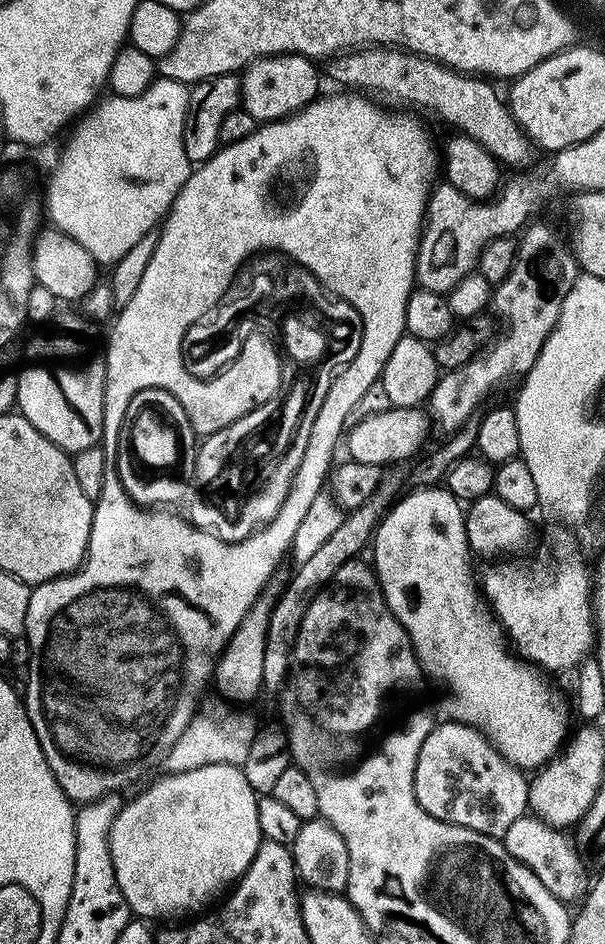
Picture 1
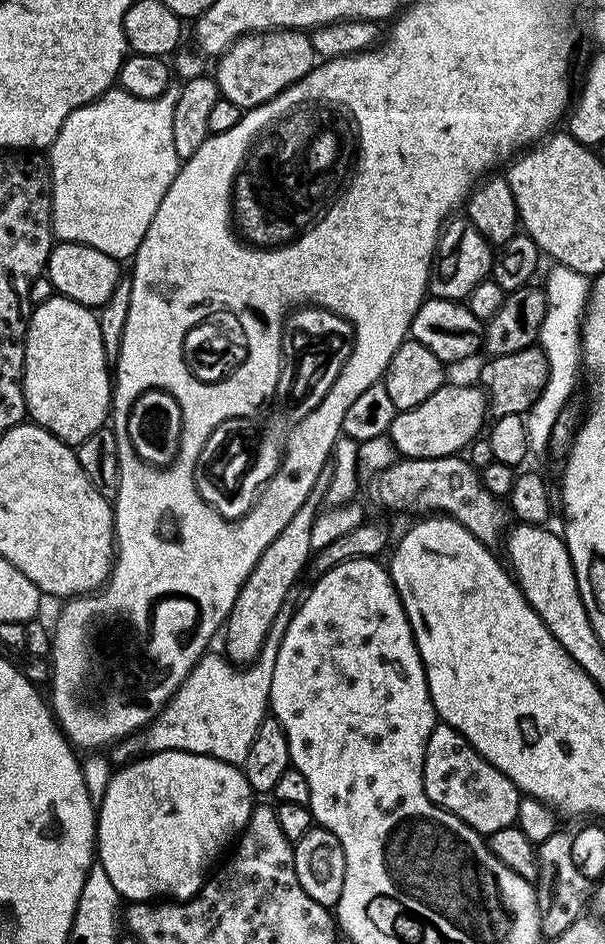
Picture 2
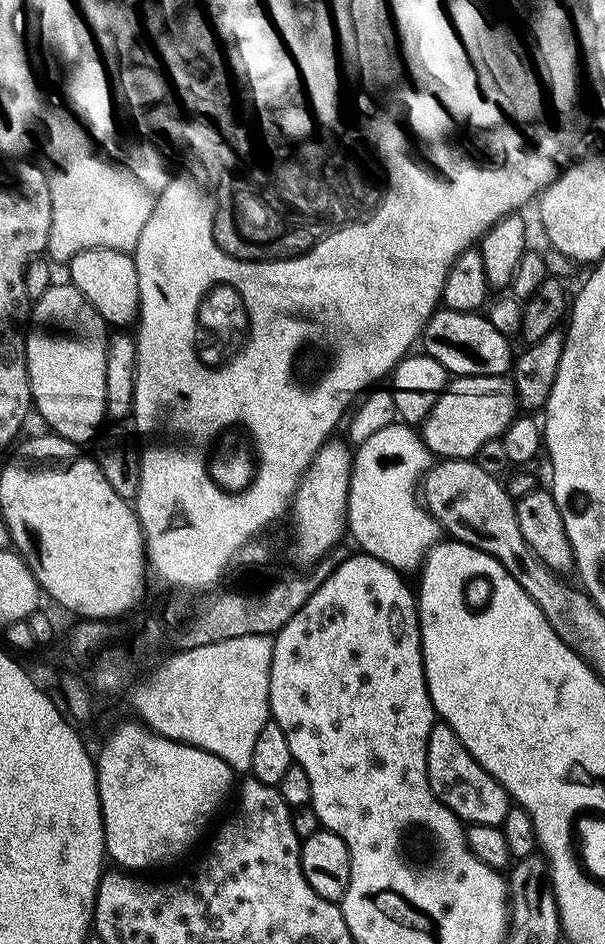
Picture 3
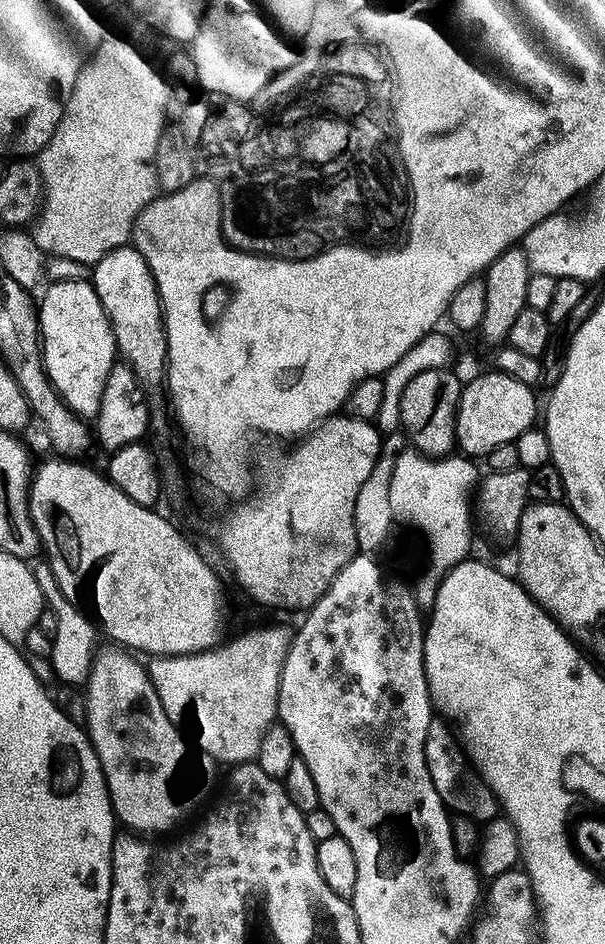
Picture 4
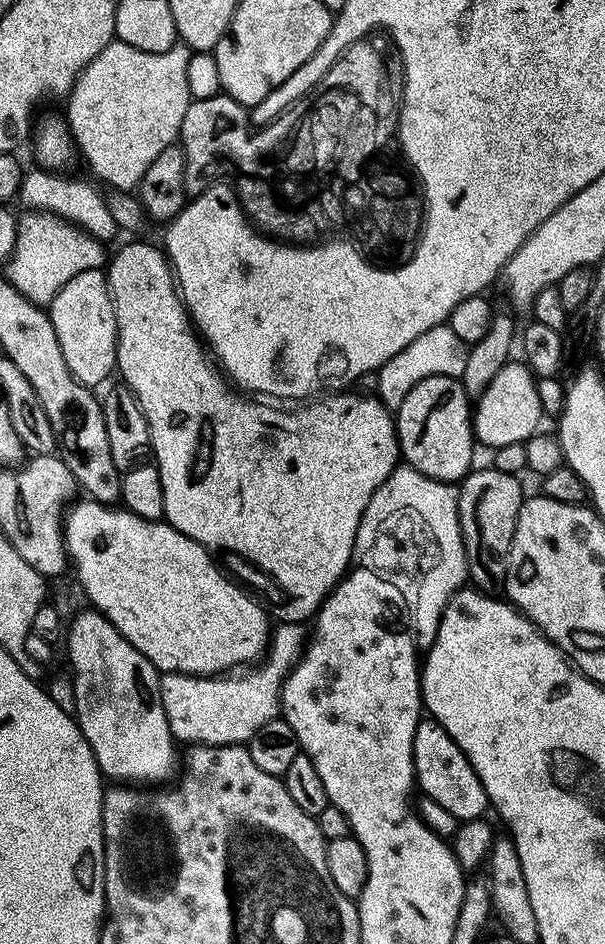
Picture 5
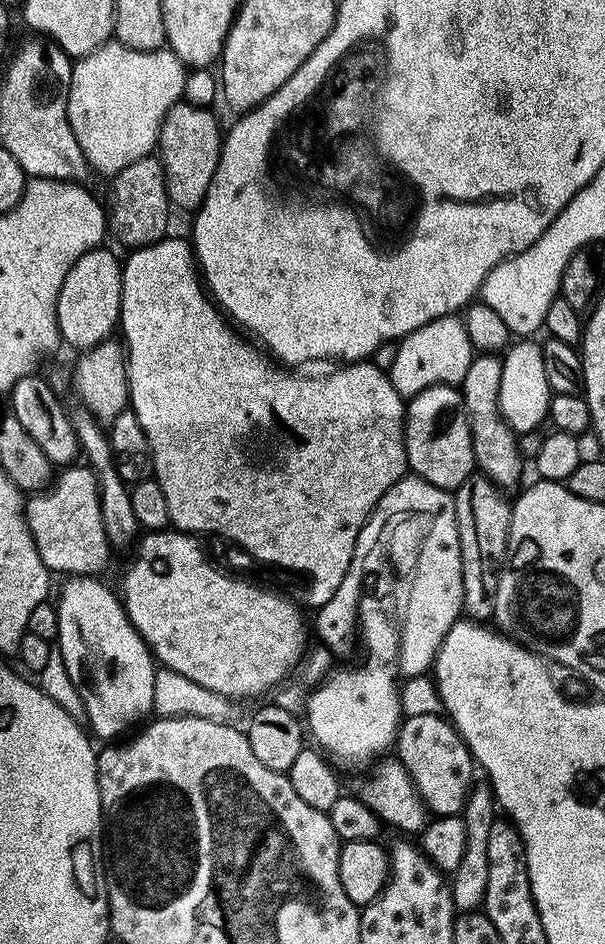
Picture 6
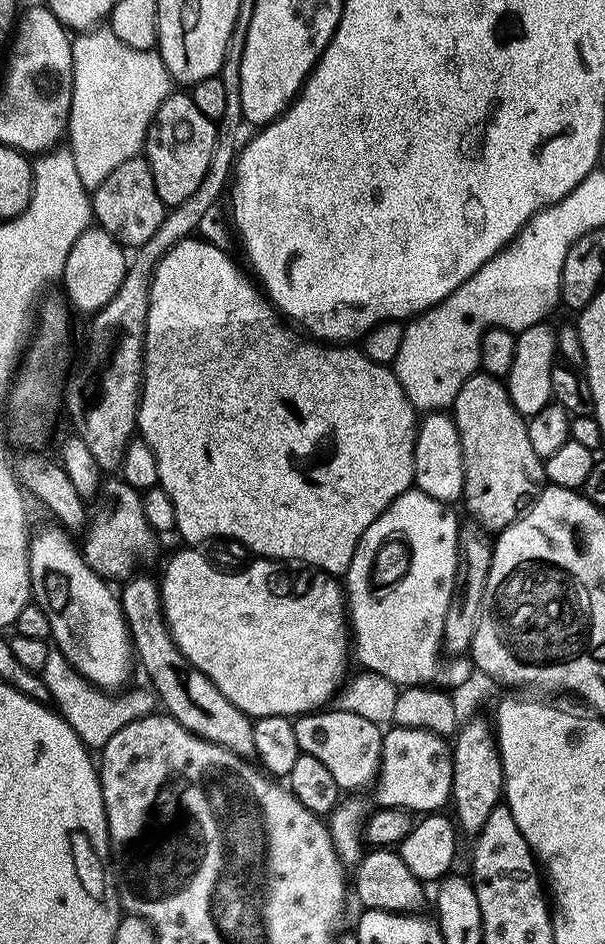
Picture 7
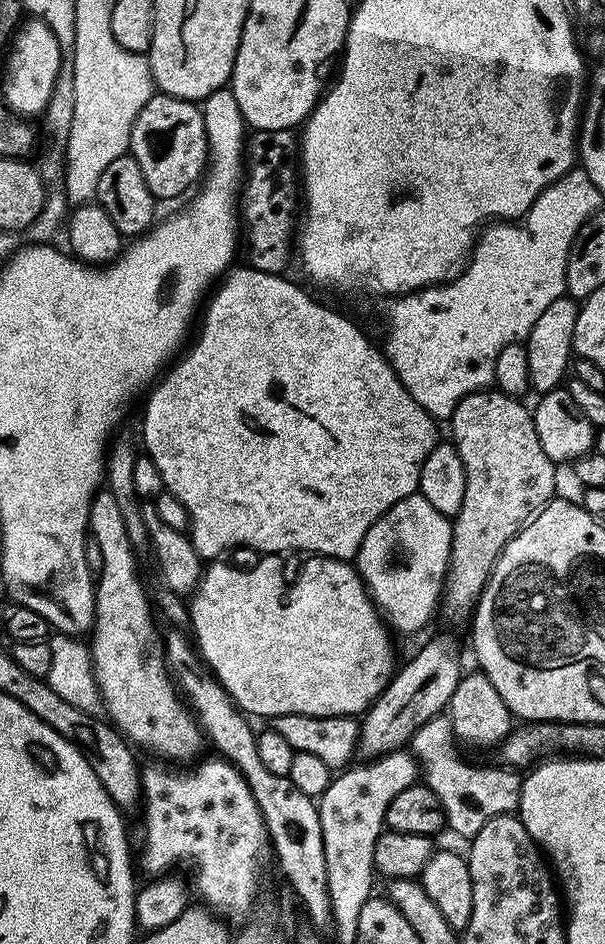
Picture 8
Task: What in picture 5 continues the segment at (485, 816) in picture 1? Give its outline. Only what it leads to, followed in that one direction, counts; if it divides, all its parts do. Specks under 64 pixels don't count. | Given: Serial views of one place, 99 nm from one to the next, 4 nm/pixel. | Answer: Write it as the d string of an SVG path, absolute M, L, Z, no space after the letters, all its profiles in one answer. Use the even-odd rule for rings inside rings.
M421 719L419 726L414 730L414 766L419 791L438 802L438 806L446 806L446 810L454 814L457 822L479 820L485 815L484 811L487 808L489 811L488 795L474 766L469 762L468 755L434 719Z

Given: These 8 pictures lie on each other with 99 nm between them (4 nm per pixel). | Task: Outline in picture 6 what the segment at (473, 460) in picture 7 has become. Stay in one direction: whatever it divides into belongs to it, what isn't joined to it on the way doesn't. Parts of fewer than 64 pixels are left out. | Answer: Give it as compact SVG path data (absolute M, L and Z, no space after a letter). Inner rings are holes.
M476 354L470 362L470 370L466 370L466 378L459 384L460 395L464 397L464 413L468 416L468 425L474 446L476 468L483 475L489 476L501 489L509 490L520 480L520 471L526 467L520 454L517 433L505 422L498 406L498 386L502 386L503 359L496 354Z

